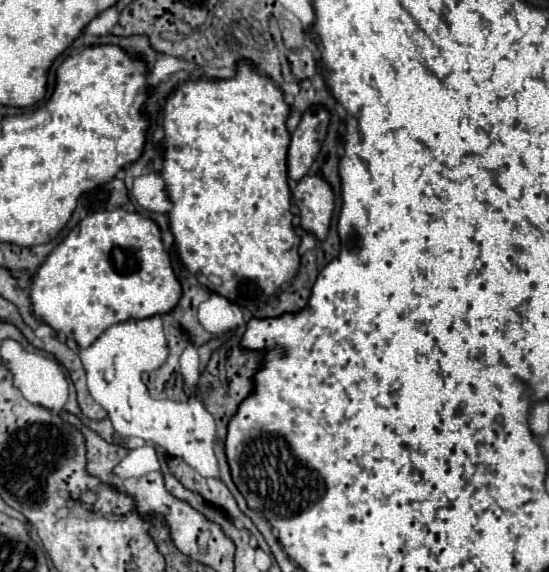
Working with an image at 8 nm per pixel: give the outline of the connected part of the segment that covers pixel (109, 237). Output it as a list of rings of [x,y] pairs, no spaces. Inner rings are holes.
[[[115,208],[85,216],[69,232],[69,236],[57,248],[53,248],[53,252],[37,268],[29,296],[35,316],[47,322],[55,332],[63,332],[81,348],[87,348],[95,342],[95,338],[99,338],[103,330],[117,322],[171,312],[181,298],[181,286],[171,270],[171,260],[163,248],[157,224],[137,212]]]

